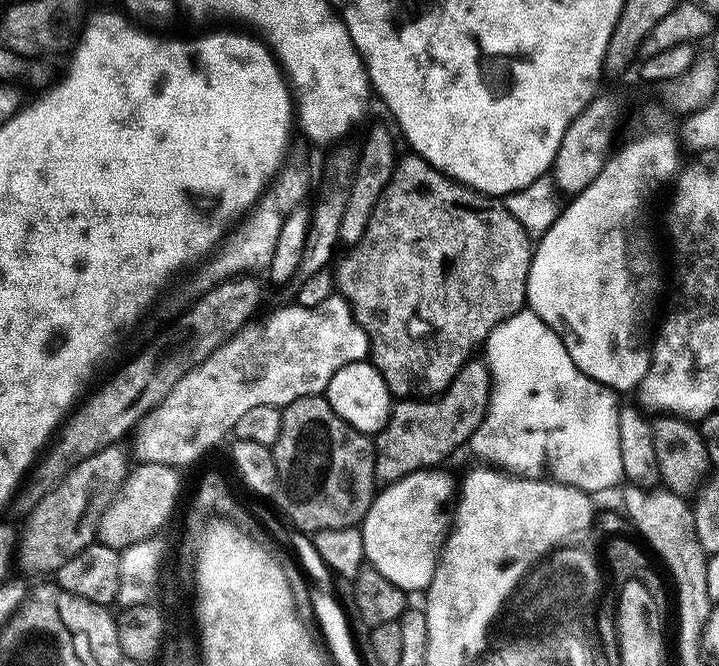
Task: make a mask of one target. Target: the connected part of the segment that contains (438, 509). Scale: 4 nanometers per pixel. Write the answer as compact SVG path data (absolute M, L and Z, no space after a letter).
M439 467L412 472L406 478L395 480L393 484L381 487L377 491L372 504L368 508L362 521L364 534L364 559L380 574L386 574L394 586L404 589L405 593L412 594L427 589L428 583L436 573L436 566L445 544L445 537L450 532L450 506L452 496L454 500L454 484L446 473L440 472Z

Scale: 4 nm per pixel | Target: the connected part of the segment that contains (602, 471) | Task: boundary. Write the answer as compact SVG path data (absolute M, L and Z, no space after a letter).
M531 310L518 311L497 324L488 336L487 348L488 405L470 441L477 461L529 480L547 474L589 494L621 483L617 393L578 370L558 334Z

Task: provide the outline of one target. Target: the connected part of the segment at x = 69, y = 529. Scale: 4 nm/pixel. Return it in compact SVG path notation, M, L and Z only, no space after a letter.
M120 446L104 448L98 454L78 462L58 483L51 485L48 492L32 508L24 529L18 532L18 543L14 548L14 560L24 572L51 572L56 574L60 567L74 554L96 540L96 523L104 507L117 491L121 481L130 471L130 463Z

